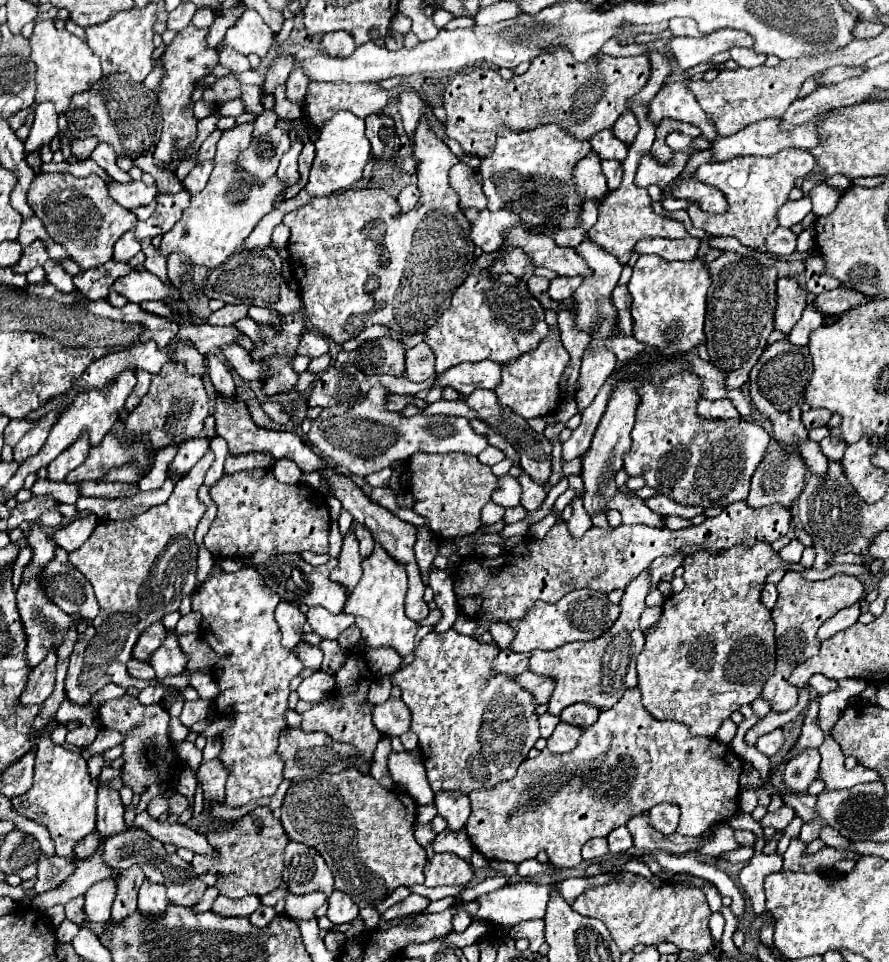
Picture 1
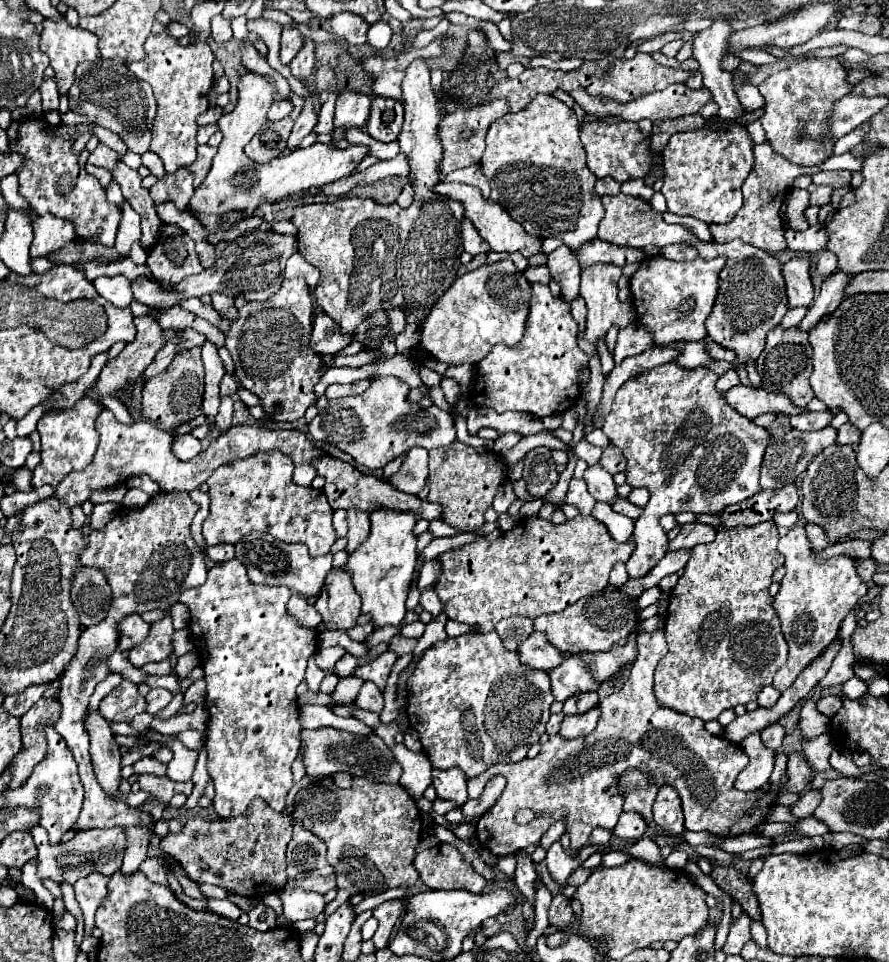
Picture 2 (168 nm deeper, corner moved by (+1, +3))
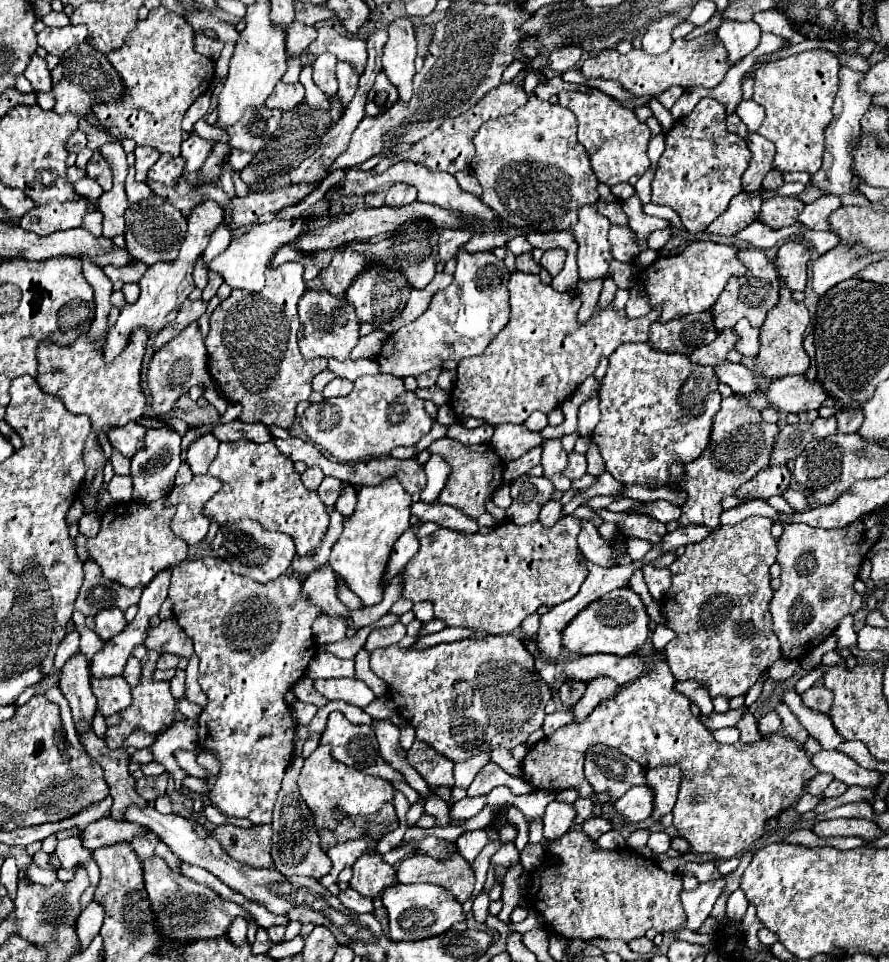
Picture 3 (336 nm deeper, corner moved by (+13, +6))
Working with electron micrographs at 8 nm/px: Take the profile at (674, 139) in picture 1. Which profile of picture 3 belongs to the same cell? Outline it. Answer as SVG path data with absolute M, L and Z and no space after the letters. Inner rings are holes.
M703 98L689 116L677 120L665 134L665 152L659 158L659 166L651 182L651 202L671 206L689 234L703 232L727 210L731 198L743 190L741 176L749 158L751 150L745 140L725 128L725 106L711 98Z

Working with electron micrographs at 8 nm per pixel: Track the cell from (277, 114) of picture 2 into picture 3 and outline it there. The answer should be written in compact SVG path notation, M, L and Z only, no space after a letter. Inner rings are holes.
M279 82L273 90L273 94L265 100L267 108L279 108L279 110L291 110L295 108L301 100L305 98L305 88L295 82L295 84L283 84Z

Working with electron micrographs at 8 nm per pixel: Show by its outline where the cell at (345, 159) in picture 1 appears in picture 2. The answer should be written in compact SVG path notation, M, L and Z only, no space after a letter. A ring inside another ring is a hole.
M341 87L337 91L333 139L335 141L341 141L347 125L363 127L363 123L369 117L369 107L371 107L371 97L369 95L357 93L357 91L349 89L349 87Z

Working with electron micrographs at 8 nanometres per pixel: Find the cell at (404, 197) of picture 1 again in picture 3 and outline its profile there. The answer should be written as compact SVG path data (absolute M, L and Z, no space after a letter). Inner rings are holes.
M393 184L387 192L387 198L385 198L385 204L387 206L393 206L393 208L399 208L399 206L405 206L405 204L413 204L417 200L417 194L415 194L415 188L413 186L407 186L407 184Z

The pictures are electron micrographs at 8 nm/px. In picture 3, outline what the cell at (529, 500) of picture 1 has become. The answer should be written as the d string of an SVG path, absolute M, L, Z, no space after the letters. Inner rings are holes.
M551 500L551 502L543 504L543 510L539 512L539 522L543 526L553 526L559 516L561 516L561 502Z

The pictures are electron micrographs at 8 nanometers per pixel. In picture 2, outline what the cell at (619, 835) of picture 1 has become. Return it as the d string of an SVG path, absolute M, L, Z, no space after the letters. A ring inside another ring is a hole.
M621 813L613 833L621 839L639 839L649 829L647 821L639 817L639 813Z

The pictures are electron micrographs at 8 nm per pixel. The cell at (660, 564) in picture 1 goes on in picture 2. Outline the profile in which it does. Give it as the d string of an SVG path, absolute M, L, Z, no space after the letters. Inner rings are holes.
M688 523L681 525L681 531L677 539L669 541L669 549L691 549L699 543L711 543L715 541L715 527L702 523Z

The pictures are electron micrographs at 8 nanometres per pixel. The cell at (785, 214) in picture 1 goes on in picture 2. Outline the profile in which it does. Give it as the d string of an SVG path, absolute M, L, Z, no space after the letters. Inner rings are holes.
M819 185L813 193L811 193L811 205L827 205L831 203L831 195L833 195L833 187L831 185Z

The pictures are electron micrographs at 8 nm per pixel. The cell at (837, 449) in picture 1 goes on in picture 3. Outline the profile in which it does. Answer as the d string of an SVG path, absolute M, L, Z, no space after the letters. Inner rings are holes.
M837 412L837 432L851 434L857 432L863 422L863 412Z

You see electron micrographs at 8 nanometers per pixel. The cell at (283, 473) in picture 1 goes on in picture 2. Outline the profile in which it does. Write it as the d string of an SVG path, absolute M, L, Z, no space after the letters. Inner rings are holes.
M299 465L299 467L295 467L295 473L293 473L293 481L297 483L297 485L311 485L311 481L315 479L315 475L317 475L317 471L315 471L315 467L311 467L311 465Z

